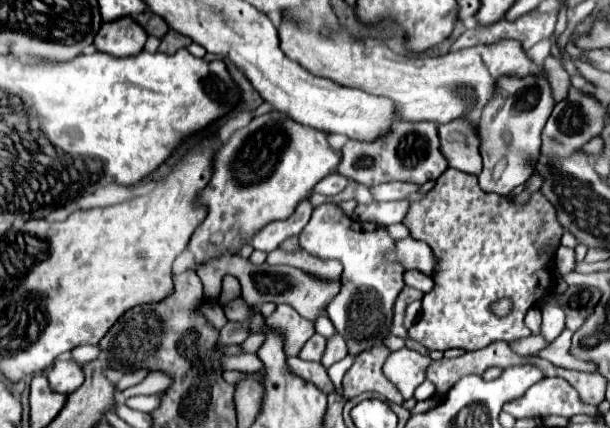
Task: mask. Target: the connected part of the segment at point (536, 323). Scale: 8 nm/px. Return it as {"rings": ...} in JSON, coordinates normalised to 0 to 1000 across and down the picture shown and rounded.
{"rings":[[[870,720],[861,738],[861,757],[867,762],[867,771],[874,780],[884,780],[884,766],[887,766],[887,724],[884,720]]]}

